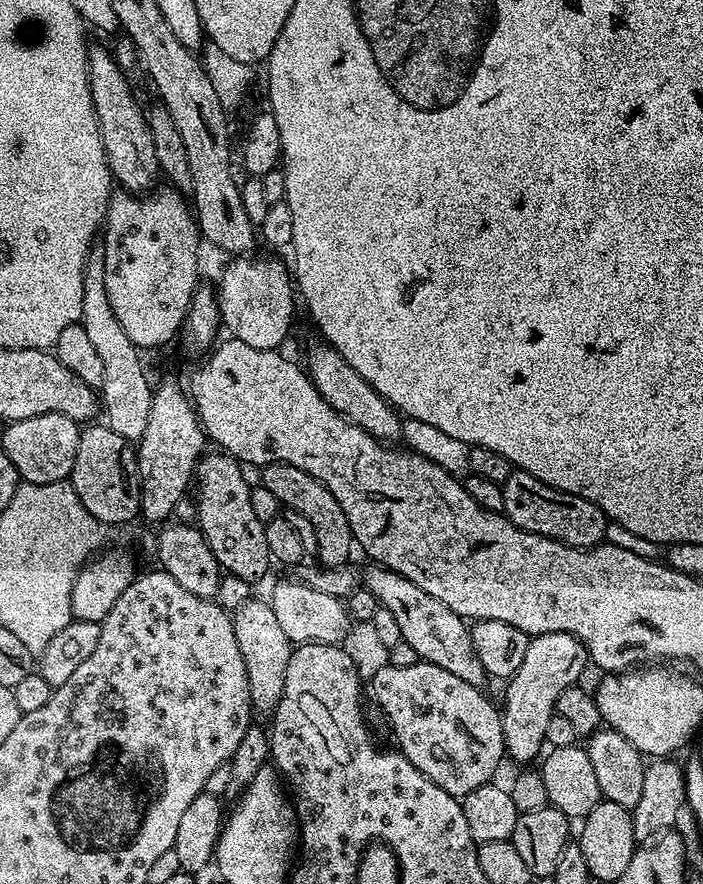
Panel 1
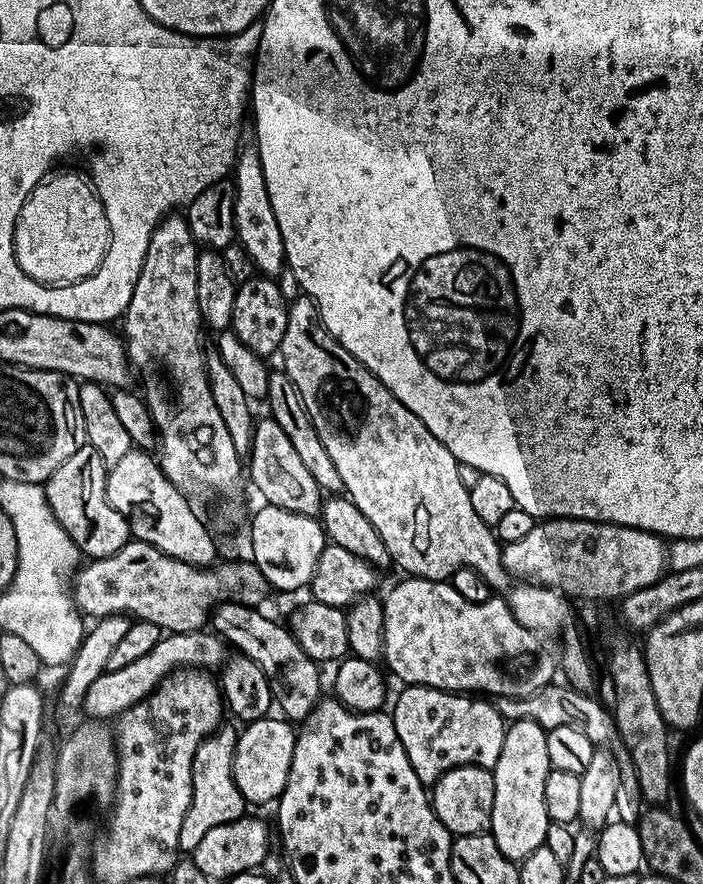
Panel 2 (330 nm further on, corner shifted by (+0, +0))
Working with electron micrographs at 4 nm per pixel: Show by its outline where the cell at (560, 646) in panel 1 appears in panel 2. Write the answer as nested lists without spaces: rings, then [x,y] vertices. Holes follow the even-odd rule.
[[[513,719],[505,727],[502,738],[502,754],[498,754],[496,767],[491,769],[494,778],[494,810],[492,811],[492,827],[490,834],[494,842],[498,842],[498,850],[506,854],[506,858],[514,861],[525,860],[534,850],[545,847],[547,828],[549,826],[546,814],[546,774],[552,772],[550,749],[546,746],[547,731],[533,720]]]

